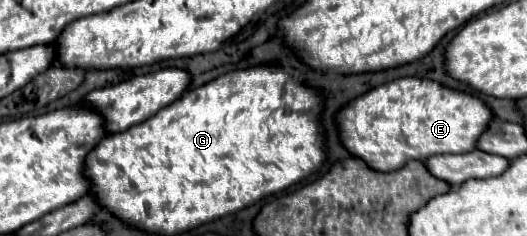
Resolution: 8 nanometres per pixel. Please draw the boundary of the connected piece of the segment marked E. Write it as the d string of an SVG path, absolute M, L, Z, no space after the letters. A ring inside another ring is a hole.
M401 77L371 89L341 109L337 123L343 145L377 171L401 169L411 159L477 149L481 133L493 121L493 109L473 93L451 89L439 81Z

